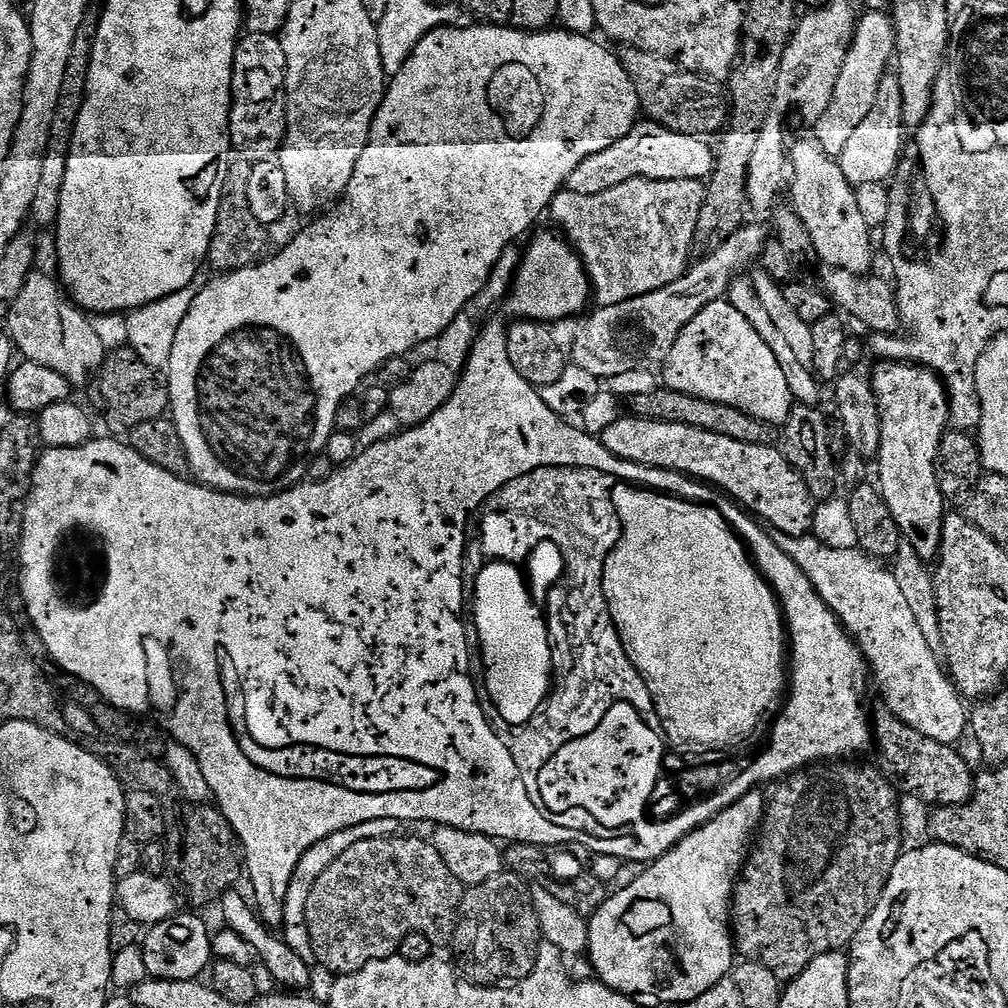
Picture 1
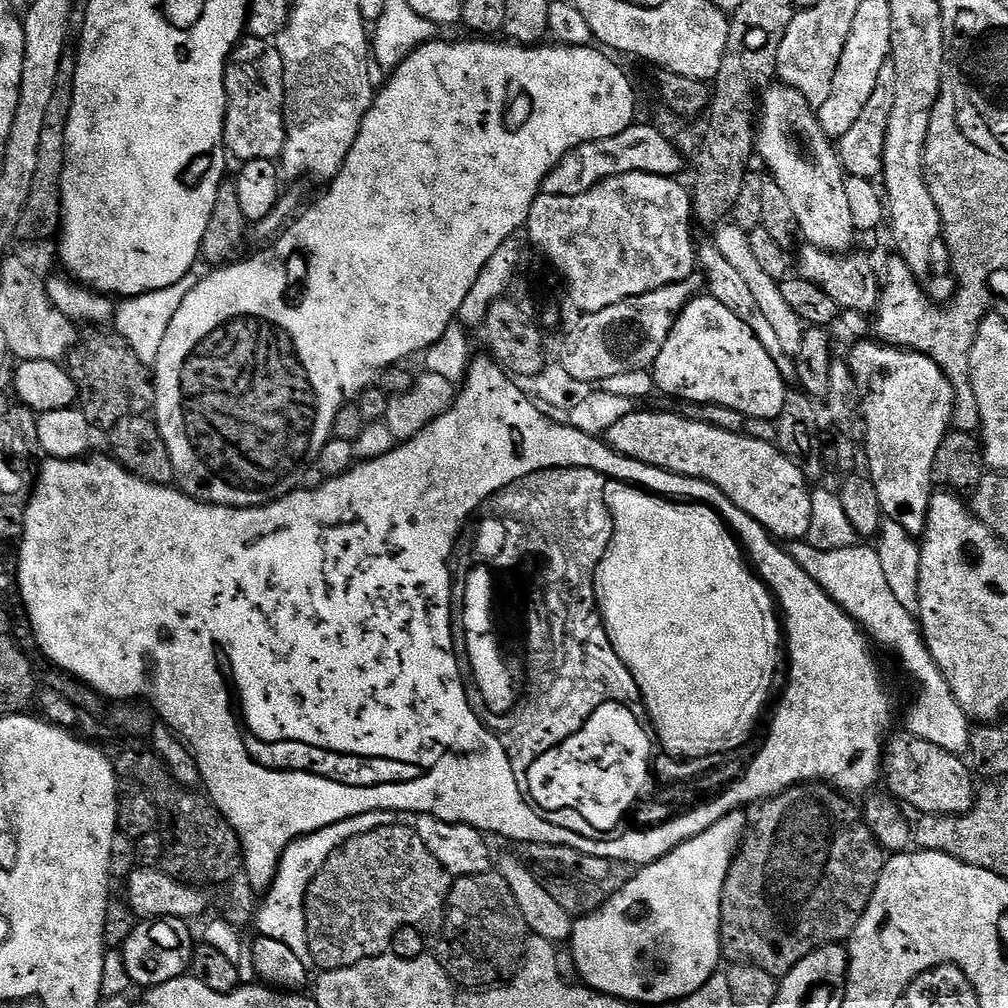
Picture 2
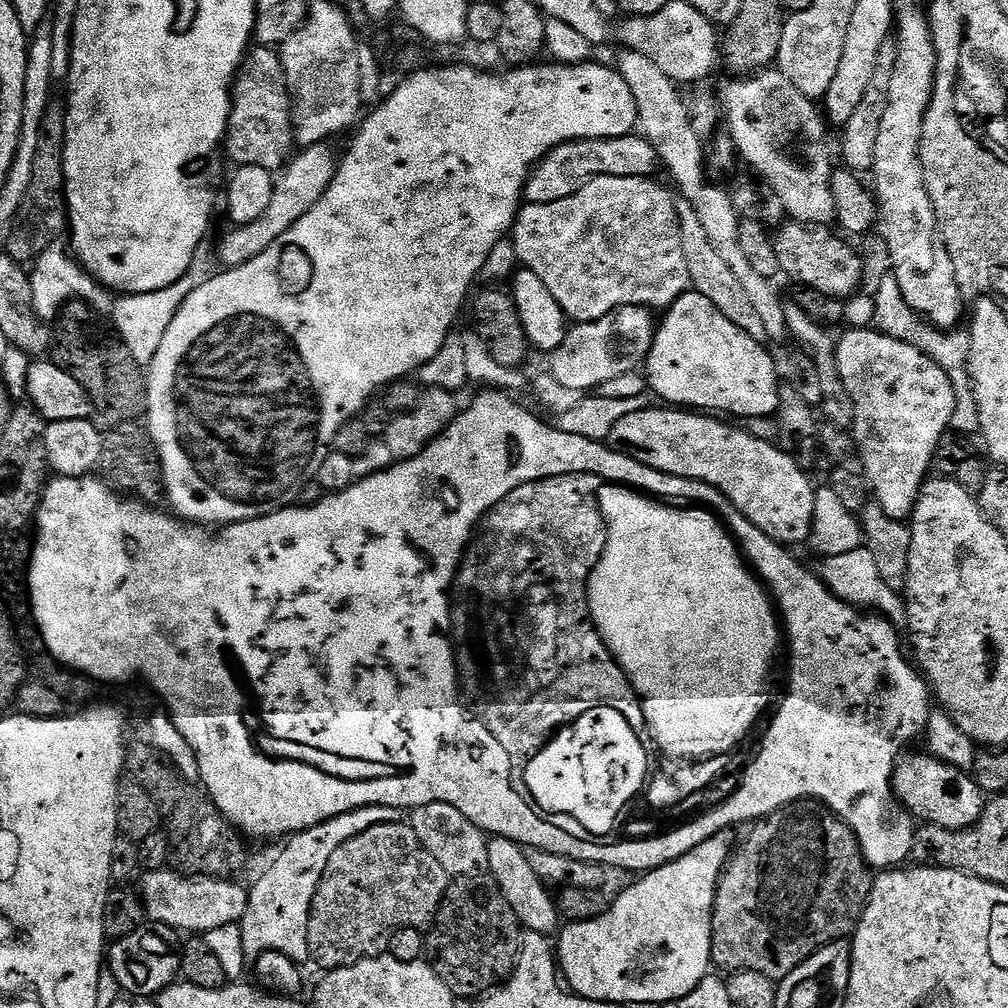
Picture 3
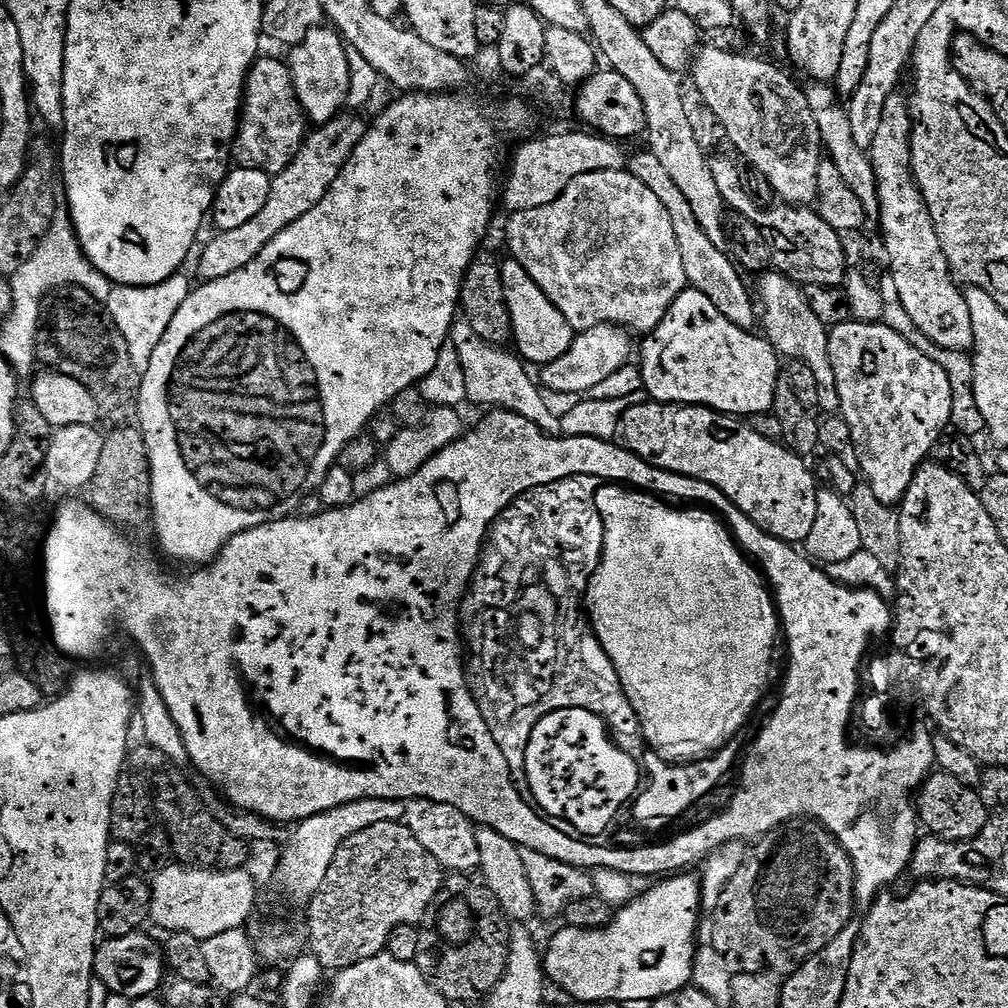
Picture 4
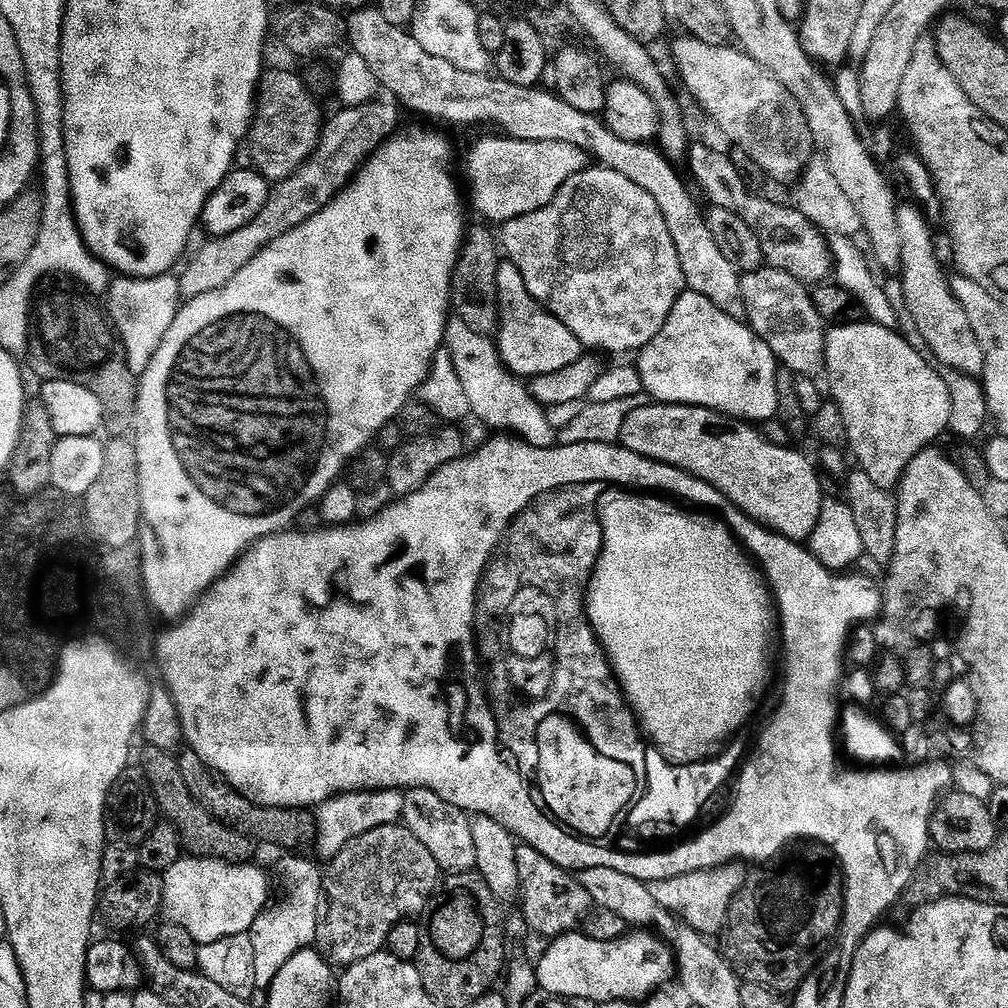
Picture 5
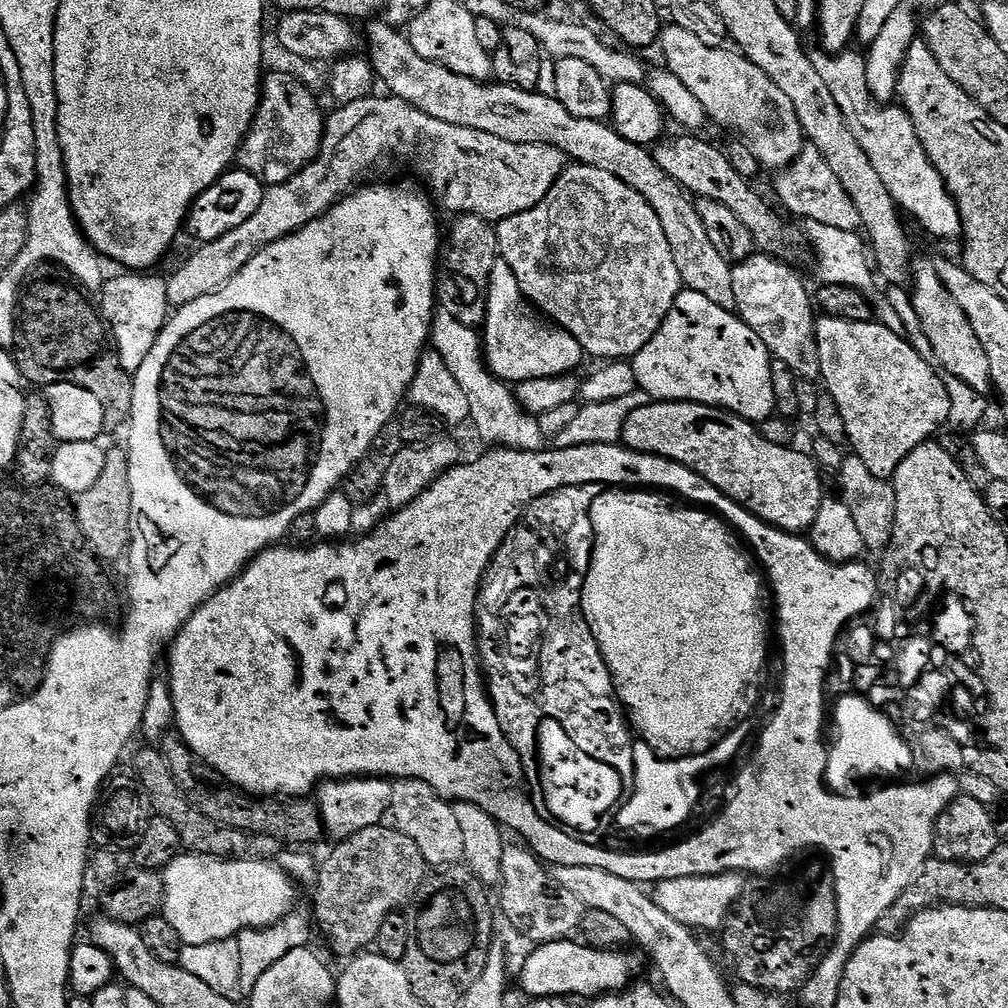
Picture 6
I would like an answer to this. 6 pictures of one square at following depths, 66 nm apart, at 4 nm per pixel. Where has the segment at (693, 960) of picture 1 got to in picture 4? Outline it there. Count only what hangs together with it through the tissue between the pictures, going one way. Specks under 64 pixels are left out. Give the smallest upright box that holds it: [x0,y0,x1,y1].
[542,874,702,1004]

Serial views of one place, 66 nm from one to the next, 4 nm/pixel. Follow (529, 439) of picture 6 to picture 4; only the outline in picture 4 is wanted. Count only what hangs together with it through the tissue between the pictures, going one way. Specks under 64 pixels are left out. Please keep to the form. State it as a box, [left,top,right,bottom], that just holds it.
[450,320,562,437]

